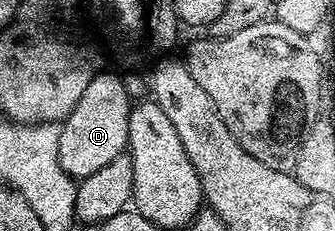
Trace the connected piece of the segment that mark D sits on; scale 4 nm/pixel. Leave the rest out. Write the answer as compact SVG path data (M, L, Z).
M102 70L92 78L92 82L88 82L80 102L76 102L74 109L60 124L60 166L75 181L84 179L88 174L96 174L96 170L112 162L112 158L127 151L131 107L130 95L128 90L124 90L124 82L119 73Z

